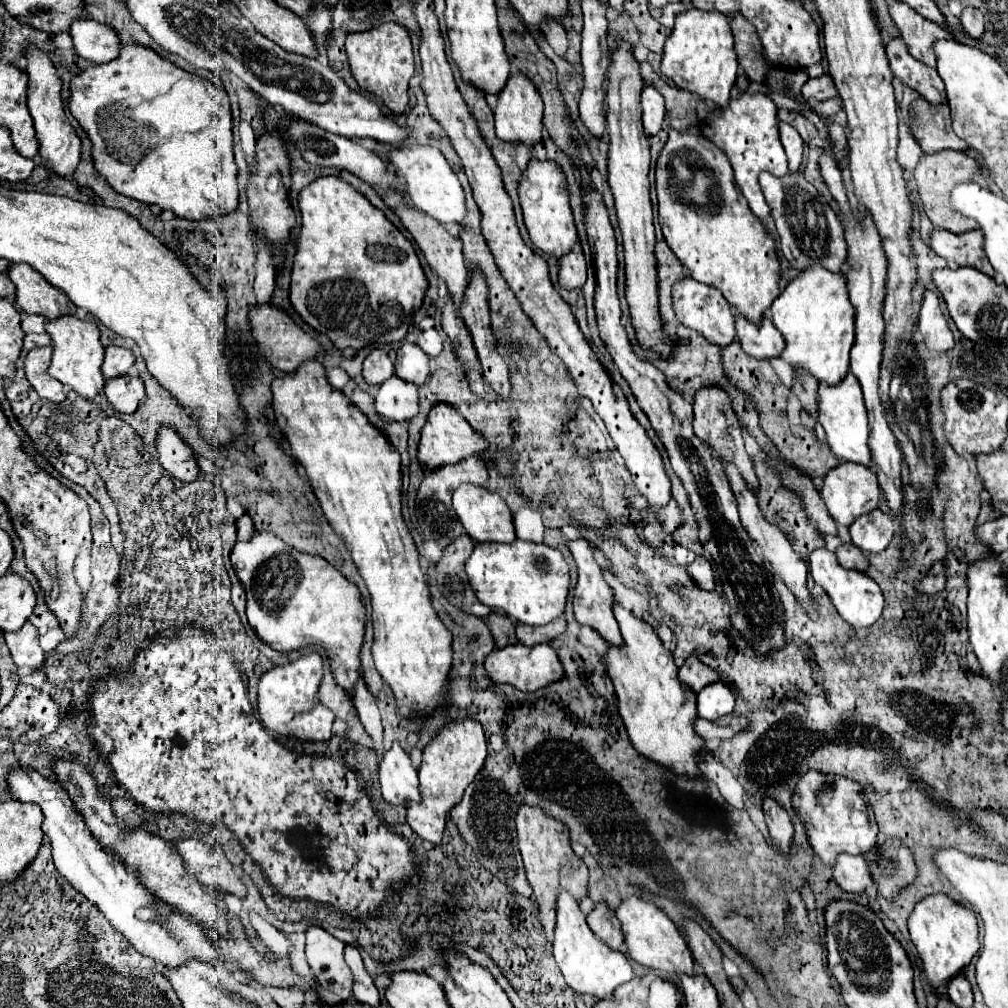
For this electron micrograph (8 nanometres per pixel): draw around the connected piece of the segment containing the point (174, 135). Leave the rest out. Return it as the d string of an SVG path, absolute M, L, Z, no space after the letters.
M75 19L69 27L69 35L79 57L99 63L73 77L69 109L89 135L95 169L109 181L109 185L125 197L171 209L183 219L203 219L233 211L237 207L239 187L237 165L233 161L233 123L225 89L215 87L209 79L179 69L159 57L151 47L133 43L121 45L119 49L117 33L99 21Z

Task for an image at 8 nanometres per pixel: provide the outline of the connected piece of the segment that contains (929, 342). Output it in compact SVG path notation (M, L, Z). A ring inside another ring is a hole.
M933 291L925 293L925 301L919 313L919 331L923 333L923 343L929 351L947 353L955 347L953 333L947 327L947 321L939 309L939 299Z

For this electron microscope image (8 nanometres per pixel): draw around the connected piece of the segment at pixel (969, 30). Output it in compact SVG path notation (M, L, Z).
M967 7L961 15L961 25L971 39L979 39L985 31L985 17L983 17L981 11L977 11L973 7Z

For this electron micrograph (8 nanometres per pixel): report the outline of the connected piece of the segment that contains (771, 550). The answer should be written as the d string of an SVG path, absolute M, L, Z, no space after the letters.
M723 463L725 465L725 471L727 471L727 477L729 477L729 483L733 487L733 493L737 497L737 503L739 503L739 515L741 515L741 523L743 527L747 529L749 537L757 543L759 551L763 553L765 561L769 563L769 567L773 567L773 571L781 577L781 581L785 583L785 587L795 595L797 603L807 611L809 619L817 621L819 617L819 611L815 607L815 599L813 595L807 591L807 563L803 559L799 559L795 555L795 551L791 549L791 543L787 543L787 537L781 533L781 531L775 531L775 527L771 527L771 523L767 523L759 511L759 505L757 505L757 497L747 491L747 487L743 487L743 479L739 479L739 471L735 471L735 467L731 467L731 463Z

